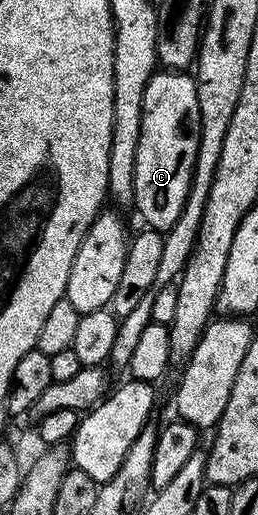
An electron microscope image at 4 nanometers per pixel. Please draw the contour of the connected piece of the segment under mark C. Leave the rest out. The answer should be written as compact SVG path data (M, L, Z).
M162 69L147 80L139 144L135 148L132 200L146 227L166 232L179 220L199 152L200 123L197 79L192 73Z

